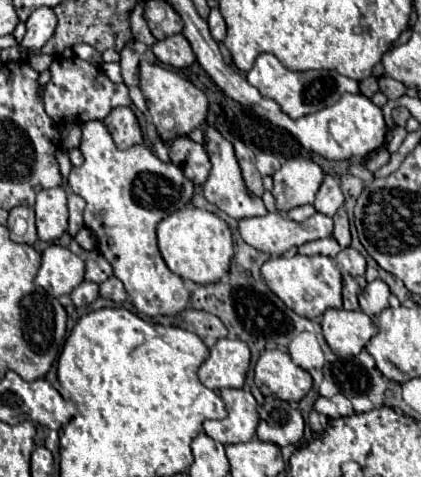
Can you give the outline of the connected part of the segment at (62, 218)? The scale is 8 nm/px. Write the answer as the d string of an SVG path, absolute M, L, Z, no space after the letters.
M67 179L55 189L37 193L35 217L41 241L55 241L67 231Z

